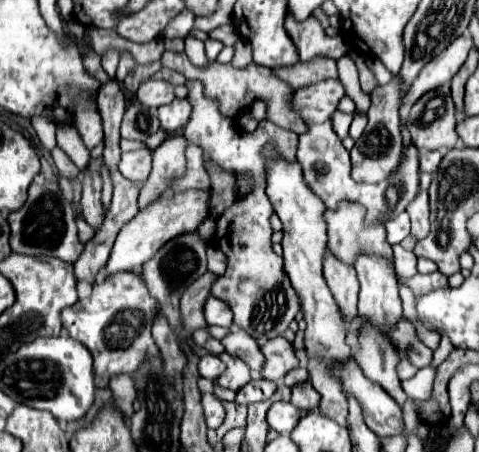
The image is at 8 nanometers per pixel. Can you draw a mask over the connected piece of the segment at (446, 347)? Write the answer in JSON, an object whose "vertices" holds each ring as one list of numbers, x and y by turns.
{"vertices":[[441,337,441,345,439,345,439,349,433,353,433,361,431,361,431,367,433,369,437,369,437,365,449,355,453,351,453,345,449,343,449,339,447,337]]}

